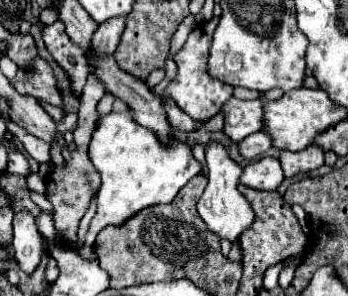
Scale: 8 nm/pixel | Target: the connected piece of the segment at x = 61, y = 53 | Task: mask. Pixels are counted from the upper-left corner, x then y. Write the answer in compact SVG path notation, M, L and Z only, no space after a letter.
M54 22L52 26L46 26L42 32L42 38L44 38L46 50L52 54L52 58L68 74L72 94L80 96L84 82L86 82L86 76L90 74L88 60L86 60L82 48L74 46L74 42L70 42L70 38L64 32L62 22Z

